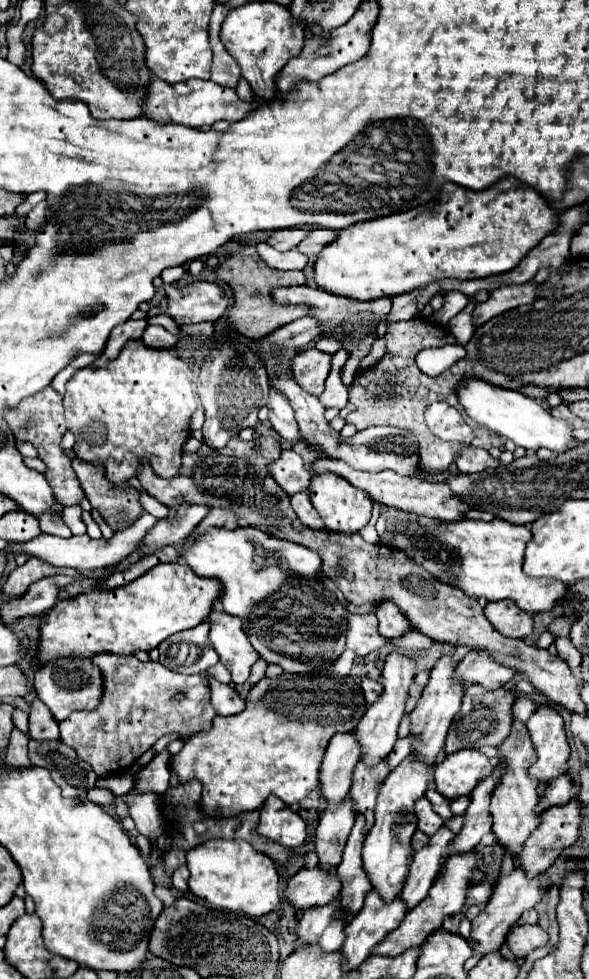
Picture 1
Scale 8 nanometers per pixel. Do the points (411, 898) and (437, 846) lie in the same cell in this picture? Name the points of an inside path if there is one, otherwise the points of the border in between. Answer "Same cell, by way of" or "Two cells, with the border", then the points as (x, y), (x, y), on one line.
Same cell, by way of (418, 891)

